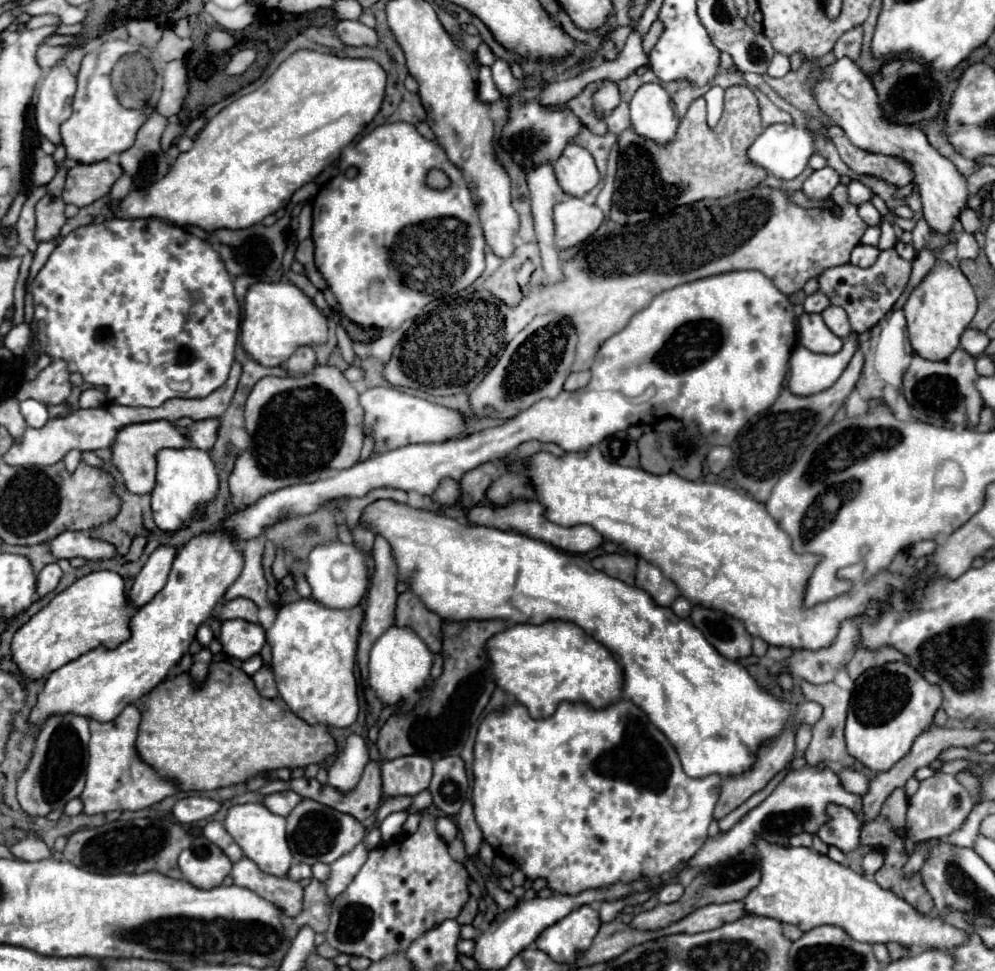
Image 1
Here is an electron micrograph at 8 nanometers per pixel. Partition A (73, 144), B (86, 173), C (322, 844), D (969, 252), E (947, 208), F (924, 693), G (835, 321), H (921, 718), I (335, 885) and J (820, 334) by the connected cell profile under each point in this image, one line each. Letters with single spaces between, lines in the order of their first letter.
A
B
C
D
E
F H
G
I
J

